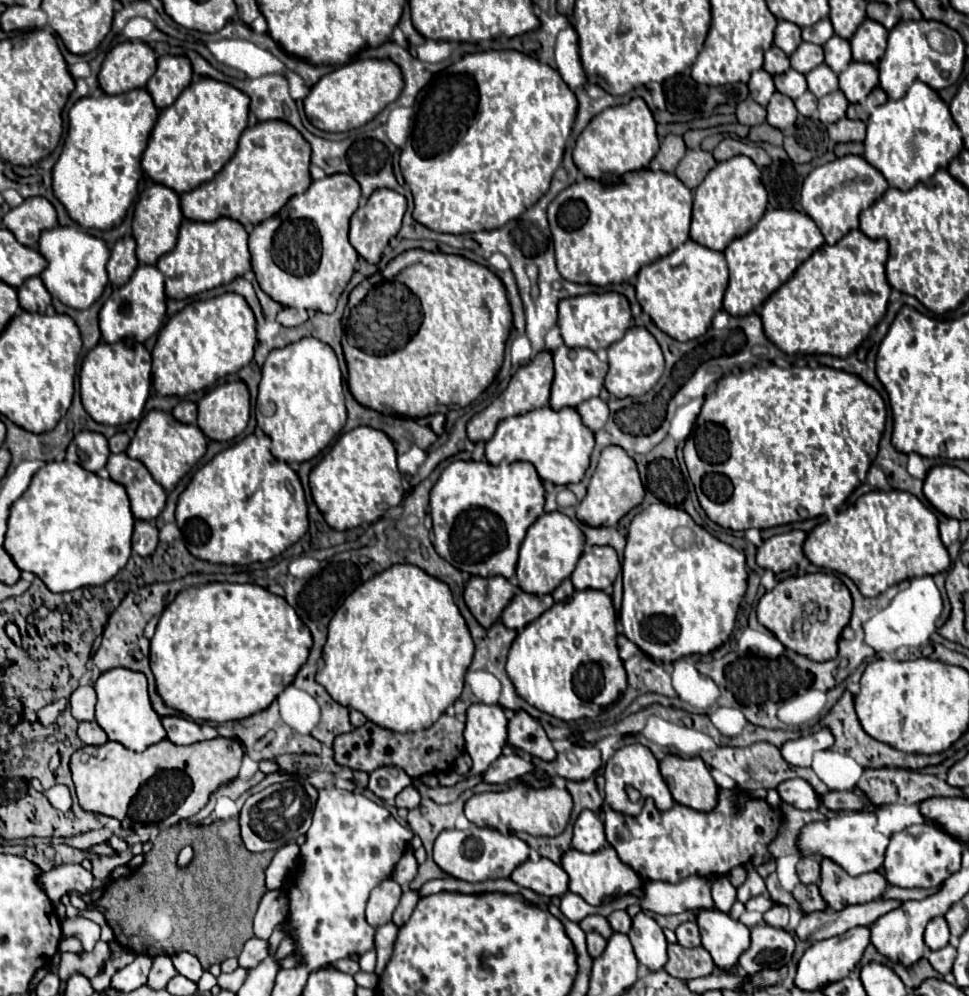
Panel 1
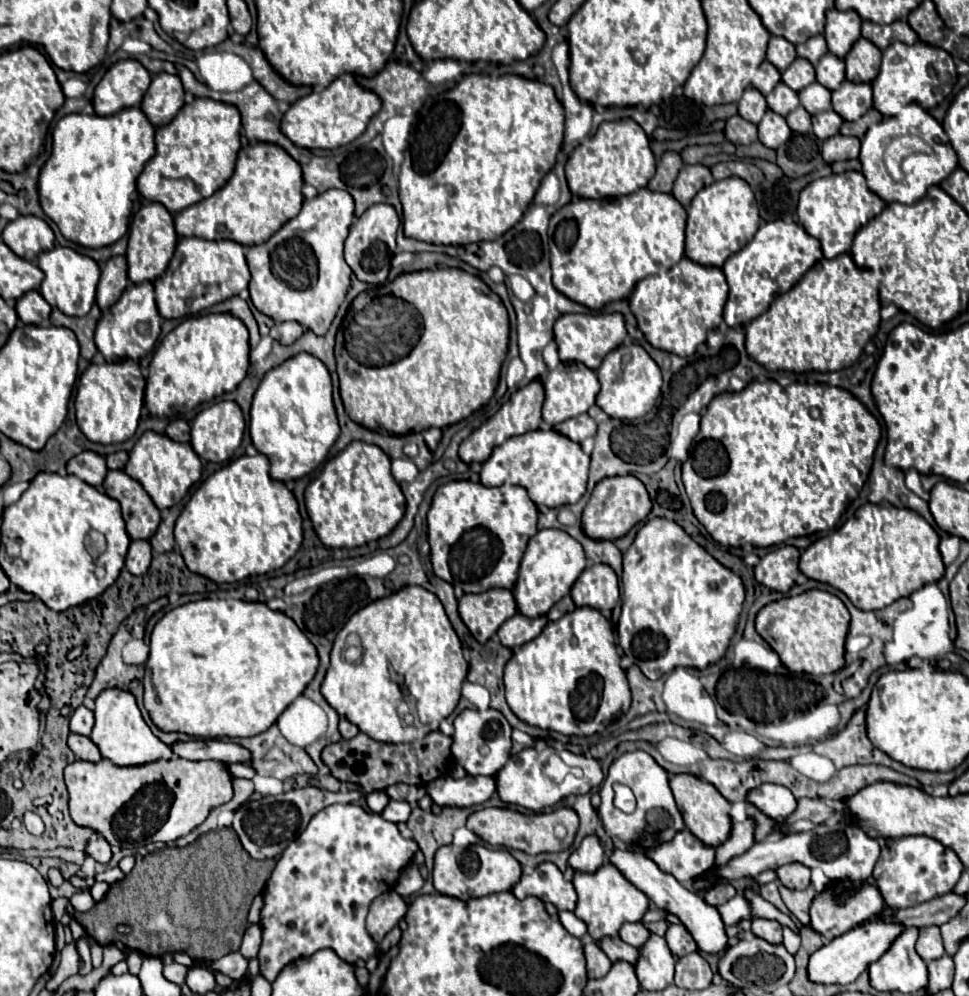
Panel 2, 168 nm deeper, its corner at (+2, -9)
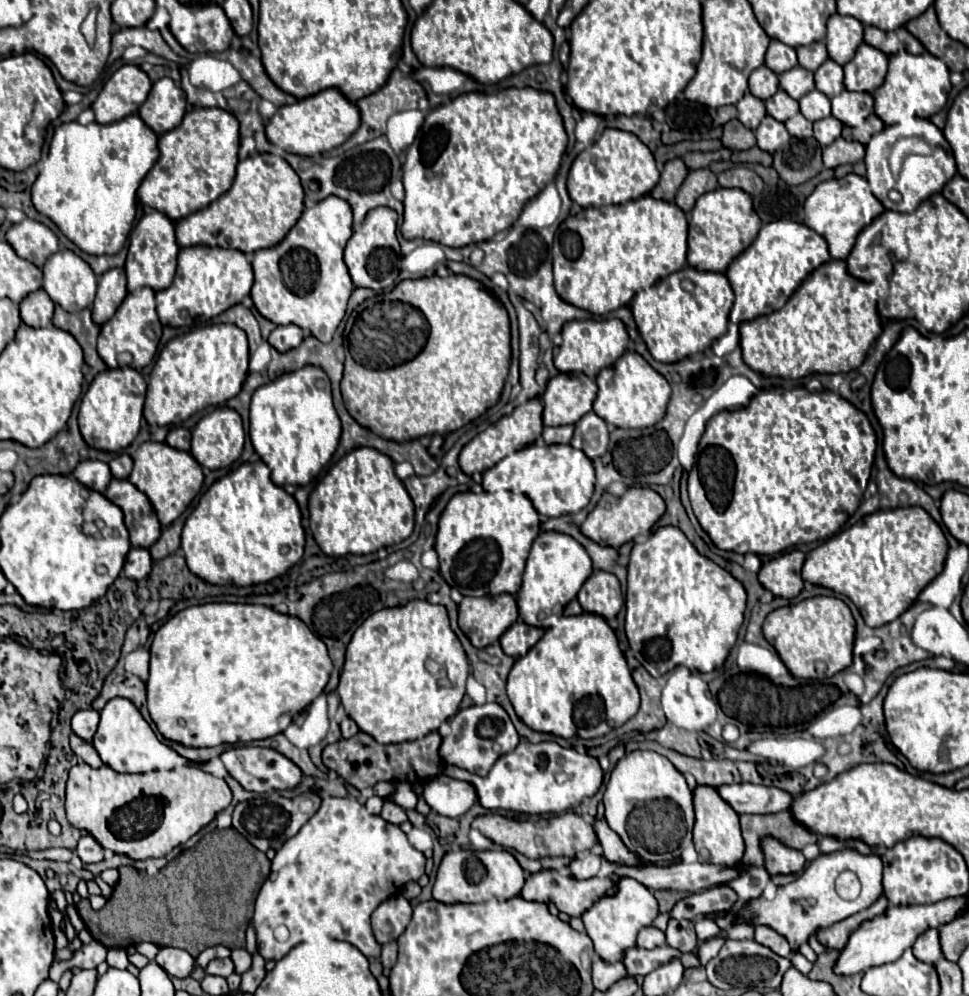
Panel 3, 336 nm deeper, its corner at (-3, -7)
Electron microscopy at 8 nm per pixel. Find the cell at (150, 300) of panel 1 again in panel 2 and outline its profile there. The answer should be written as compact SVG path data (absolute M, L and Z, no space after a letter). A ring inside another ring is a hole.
M143 282L143 284L129 284L129 288L123 292L123 296L109 308L109 312L105 312L97 324L95 330L95 344L97 350L103 354L103 358L107 362L123 361L123 360L141 360L143 356L147 356L153 351L157 338L159 338L159 330L161 330L161 316L157 312L155 306L155 292L153 292L153 284L151 282ZM139 322L147 322L151 324L151 334L149 336L141 336L135 326Z

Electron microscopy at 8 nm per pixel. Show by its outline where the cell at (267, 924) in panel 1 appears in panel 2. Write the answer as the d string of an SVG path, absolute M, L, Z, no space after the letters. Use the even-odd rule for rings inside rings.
M253 924L253 926L247 928L239 952L241 952L247 960L251 960L251 958L257 956L259 946L261 946L261 928L259 928L259 924Z

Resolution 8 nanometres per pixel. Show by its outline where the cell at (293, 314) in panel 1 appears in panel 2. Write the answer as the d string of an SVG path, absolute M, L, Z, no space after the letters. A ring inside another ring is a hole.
M281 322L275 324L269 332L269 336L273 340L277 340L279 344L293 344L299 336L303 334L303 326L299 322Z

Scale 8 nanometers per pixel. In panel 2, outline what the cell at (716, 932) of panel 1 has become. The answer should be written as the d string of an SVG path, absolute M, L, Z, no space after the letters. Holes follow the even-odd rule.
M613 848L609 862L633 884L637 886L657 908L665 908L667 912L675 914L691 932L691 936L695 938L699 950L709 952L709 954L717 954L721 950L727 948L727 934L725 934L725 926L723 920L717 912L717 908L709 906L703 902L703 898L699 894L695 894L693 890L687 890L685 886L681 886L671 874L659 870L659 866L645 856L645 852L641 850L625 850L625 848Z

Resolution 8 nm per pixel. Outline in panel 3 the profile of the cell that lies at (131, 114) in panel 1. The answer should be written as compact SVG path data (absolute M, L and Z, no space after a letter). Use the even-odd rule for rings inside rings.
M130 114L112 124L92 122L82 126L78 122L60 124L54 132L50 154L32 186L34 208L48 216L68 240L72 240L86 254L116 254L126 244L136 216L136 190L146 172L158 160L158 136L144 124L138 114Z

